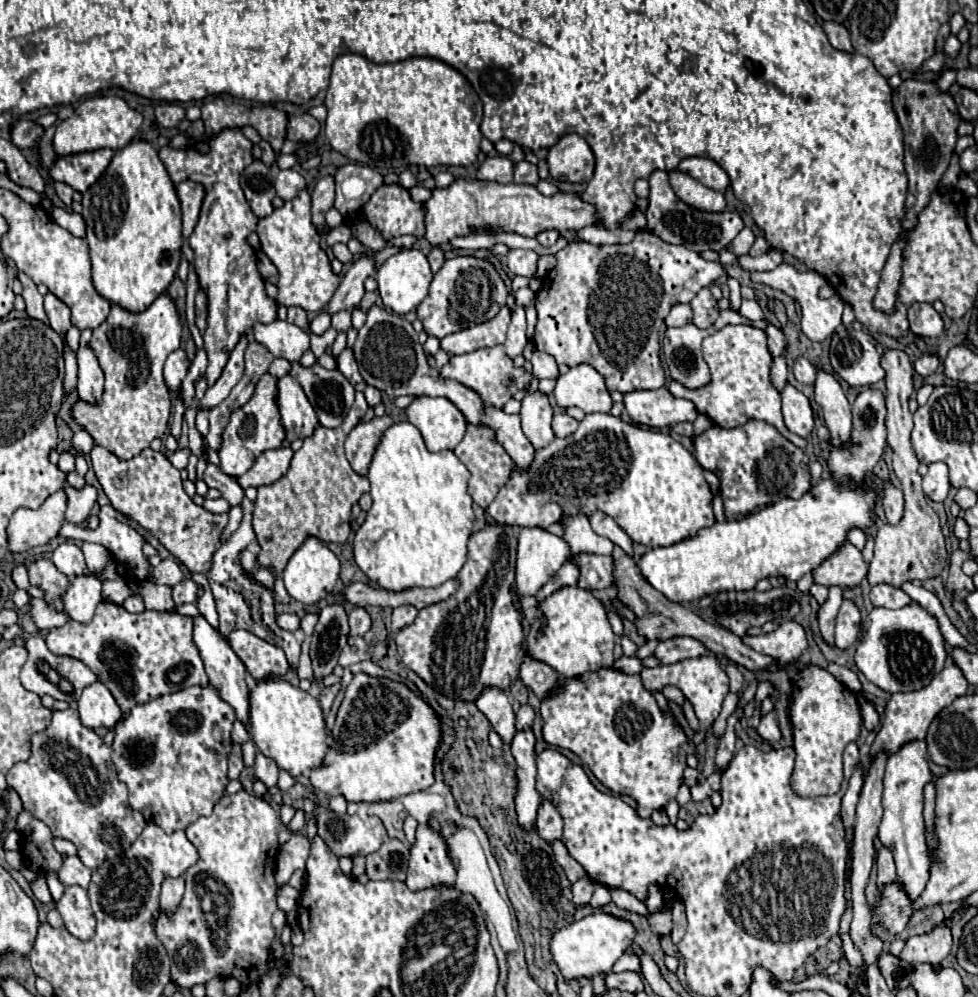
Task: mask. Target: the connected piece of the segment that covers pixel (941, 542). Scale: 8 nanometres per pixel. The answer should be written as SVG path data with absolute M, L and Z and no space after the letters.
M889 348L881 356L881 366L885 370L885 402L887 402L887 444L893 450L893 472L897 474L901 488L903 488L903 498L905 498L905 512L903 518L893 526L893 524L883 524L877 530L875 536L875 558L869 564L869 574L867 580L869 584L893 584L901 586L905 580L927 580L935 578L943 572L943 568L949 562L949 554L945 548L945 536L939 524L939 516L935 510L927 504L927 498L921 490L921 474L917 472L919 460L913 454L911 446L911 430L913 430L913 414L907 408L907 400L913 392L913 364L909 356L903 350Z

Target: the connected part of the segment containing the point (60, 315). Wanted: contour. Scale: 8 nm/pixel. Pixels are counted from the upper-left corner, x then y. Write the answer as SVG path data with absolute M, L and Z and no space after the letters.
M47 292L45 296L45 312L51 320L51 328L57 334L65 334L71 328L71 312L69 308L51 292Z

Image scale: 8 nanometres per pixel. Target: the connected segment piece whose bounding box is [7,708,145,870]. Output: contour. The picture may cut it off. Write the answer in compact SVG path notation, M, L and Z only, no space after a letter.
M53 710L49 726L33 734L29 744L31 756L25 762L17 762L7 772L7 784L17 790L23 808L29 810L35 818L43 820L51 828L53 836L71 840L79 850L77 856L91 870L99 868L105 858L119 856L123 850L127 850L145 828L145 818L139 812L131 810L131 806L127 804L127 788L117 780L111 766L111 748L91 728L85 728L79 722L77 710Z

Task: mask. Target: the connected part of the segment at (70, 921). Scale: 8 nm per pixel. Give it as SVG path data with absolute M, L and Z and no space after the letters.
M67 886L55 908L61 914L65 928L79 940L89 940L95 934L95 916L85 888Z

